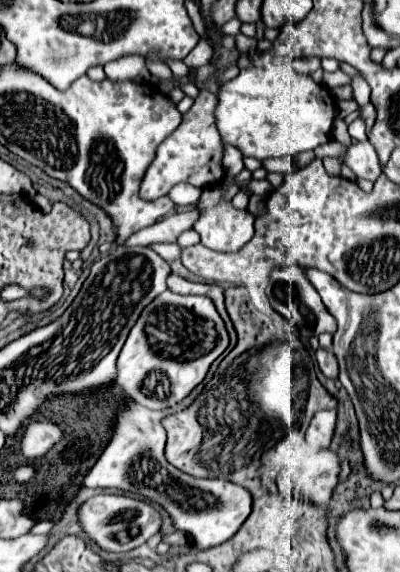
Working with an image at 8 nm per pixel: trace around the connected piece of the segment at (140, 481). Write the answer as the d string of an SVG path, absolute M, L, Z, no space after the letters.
M130 401L126 407L122 407L122 413L114 427L114 435L112 435L110 443L106 445L106 449L102 451L98 463L84 477L84 487L92 487L92 489L94 487L112 487L112 489L122 489L122 491L130 491L130 493L140 493L142 497L148 497L148 499L160 503L170 513L174 527L188 533L194 539L196 549L208 549L208 547L222 545L242 527L242 523L250 515L250 493L232 481L196 479L196 477L190 477L190 475L178 471L174 465L170 465L168 459L164 457L166 431L160 423L162 417L164 417L164 413L150 411L134 401Z

